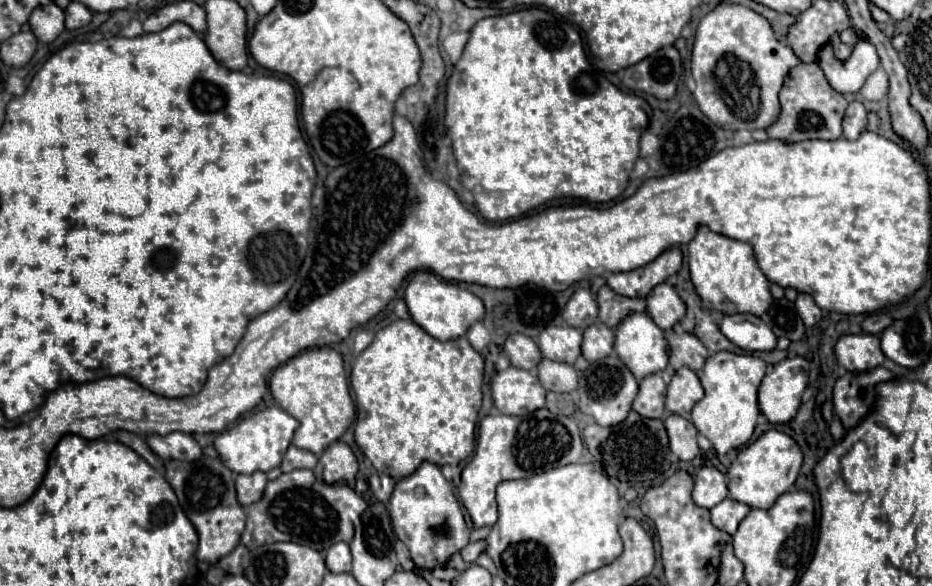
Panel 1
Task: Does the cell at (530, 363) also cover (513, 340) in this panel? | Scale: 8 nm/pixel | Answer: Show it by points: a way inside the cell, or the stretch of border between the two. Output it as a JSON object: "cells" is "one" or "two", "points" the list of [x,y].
{"cells":"one","points":[[524,362]]}

